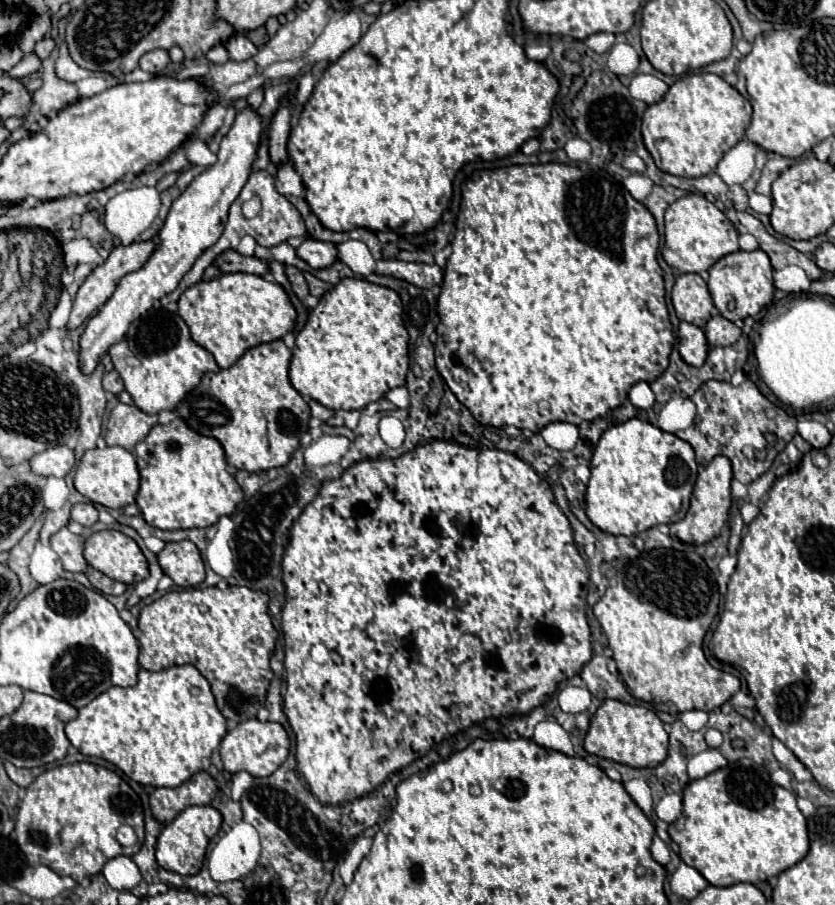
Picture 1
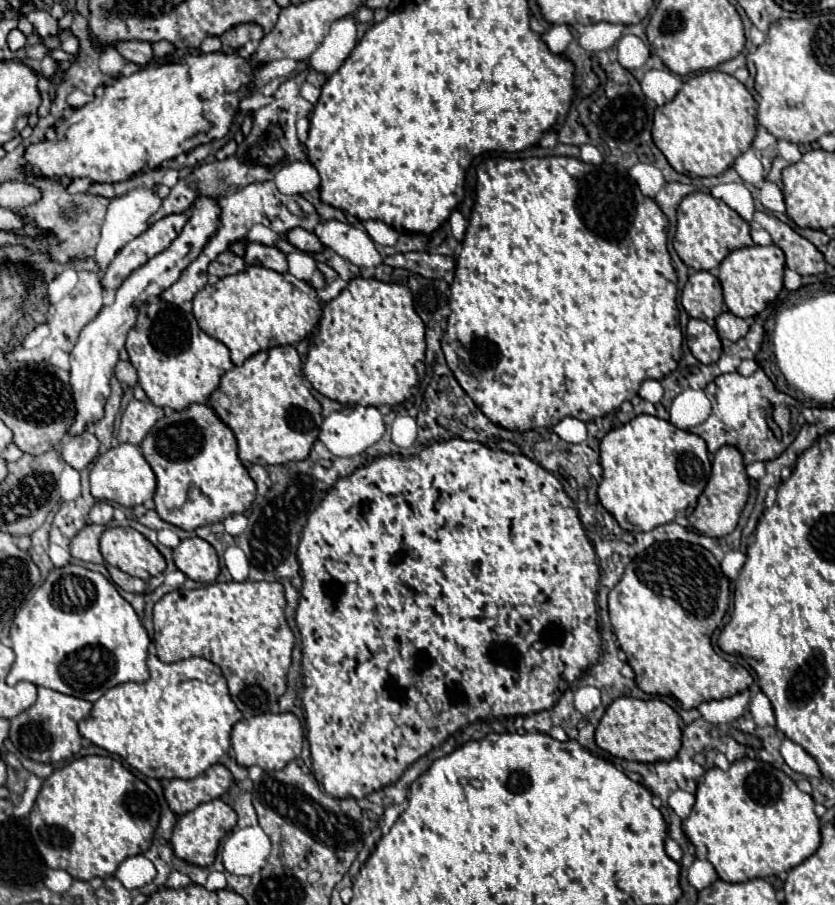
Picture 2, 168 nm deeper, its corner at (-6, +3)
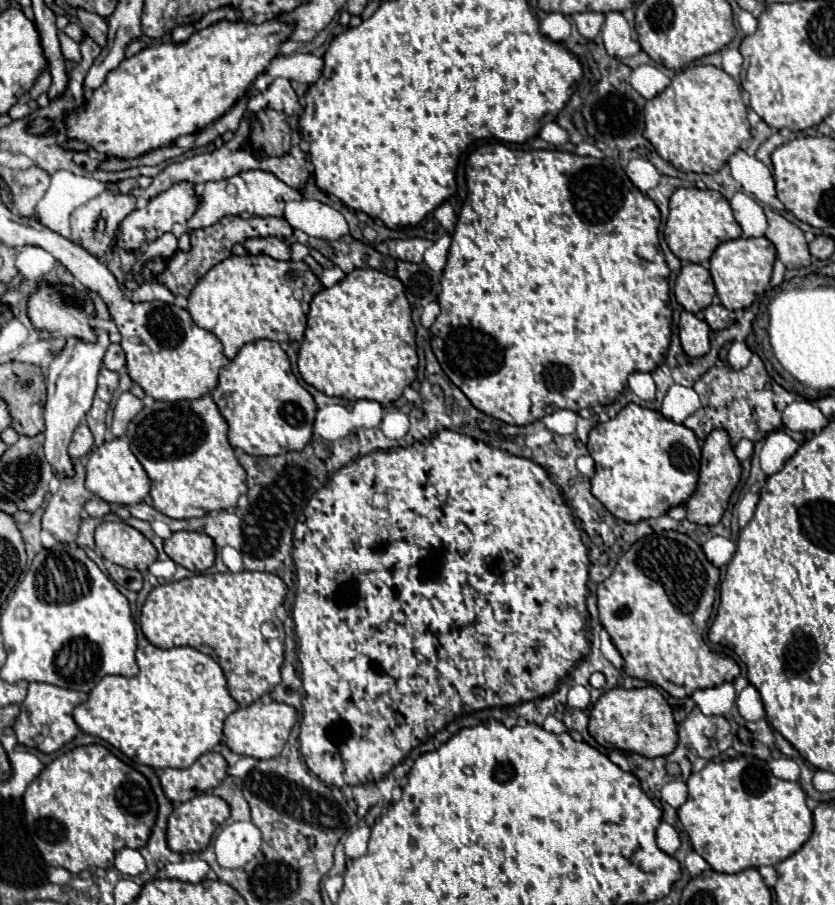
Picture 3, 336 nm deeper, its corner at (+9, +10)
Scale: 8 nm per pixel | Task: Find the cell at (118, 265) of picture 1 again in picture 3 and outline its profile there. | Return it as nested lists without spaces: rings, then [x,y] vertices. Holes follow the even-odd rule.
[[[180,181],[176,185],[172,185],[170,189],[166,189],[164,193],[156,195],[148,205],[144,205],[142,209],[134,209],[124,221],[122,221],[122,235],[120,235],[120,247],[134,251],[138,249],[144,241],[154,241],[156,237],[160,237],[162,233],[170,231],[174,223],[186,223],[198,209],[200,205],[200,197],[196,193],[196,187],[188,181]]]

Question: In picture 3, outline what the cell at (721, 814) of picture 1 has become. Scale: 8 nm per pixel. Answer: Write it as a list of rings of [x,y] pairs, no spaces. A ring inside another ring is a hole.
[[[740,755],[722,763],[708,761],[688,779],[688,801],[678,809],[684,831],[696,853],[700,853],[712,869],[720,873],[738,873],[748,867],[778,865],[796,853],[812,833],[812,811],[806,805],[806,793],[794,781],[772,775],[766,761],[754,755]]]

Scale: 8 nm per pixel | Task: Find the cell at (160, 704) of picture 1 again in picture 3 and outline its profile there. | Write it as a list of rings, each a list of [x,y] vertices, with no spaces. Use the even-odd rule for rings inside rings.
[[[146,645],[136,651],[136,661],[140,673],[136,677],[106,675],[88,695],[88,701],[78,705],[74,711],[76,725],[94,737],[104,739],[112,747],[120,749],[126,757],[136,763],[148,765],[152,769],[184,769],[190,767],[200,755],[212,751],[222,741],[224,719],[238,709],[238,703],[232,699],[222,667],[208,655],[200,653],[194,647],[172,647],[158,649]]]

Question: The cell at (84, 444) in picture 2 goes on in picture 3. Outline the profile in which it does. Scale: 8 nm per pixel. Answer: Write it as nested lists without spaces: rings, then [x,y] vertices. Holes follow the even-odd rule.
[[[80,423],[80,425],[76,427],[76,431],[74,431],[72,441],[70,441],[70,447],[68,447],[70,457],[76,459],[76,457],[86,455],[86,453],[92,449],[92,445],[94,445],[94,439],[92,439],[92,433],[90,433],[88,425],[86,425],[86,423]]]

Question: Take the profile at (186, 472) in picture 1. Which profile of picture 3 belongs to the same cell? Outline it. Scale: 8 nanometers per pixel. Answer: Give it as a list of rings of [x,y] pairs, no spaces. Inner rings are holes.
[[[204,395],[194,401],[174,401],[174,403],[154,401],[150,407],[144,407],[128,423],[126,435],[130,439],[132,453],[142,463],[142,467],[146,469],[152,481],[150,495],[152,495],[154,507],[172,519],[202,517],[212,511],[224,511],[228,507],[236,507],[240,495],[248,491],[246,471],[238,463],[234,449],[228,441],[228,423],[210,395]]]

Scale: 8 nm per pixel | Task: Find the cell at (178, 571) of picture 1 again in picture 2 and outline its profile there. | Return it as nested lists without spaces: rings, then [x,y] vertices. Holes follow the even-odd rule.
[[[187,538],[173,550],[175,566],[195,582],[215,582],[219,574],[219,558],[213,546],[201,538]]]

